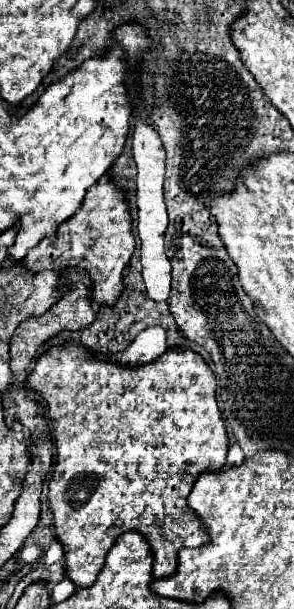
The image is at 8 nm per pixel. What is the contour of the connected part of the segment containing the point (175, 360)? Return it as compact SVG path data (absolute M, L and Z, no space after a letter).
M69 343L65 347L51 347L37 361L33 373L27 379L27 387L31 391L41 393L43 401L47 403L47 413L49 413L51 427L53 427L53 439L55 439L57 455L55 455L53 473L51 473L51 479L49 479L49 509L51 509L51 515L53 515L57 541L65 549L67 577L77 587L91 587L95 583L95 577L99 575L99 569L103 567L103 559L105 559L109 547L113 547L117 537L127 533L127 531L137 531L147 539L147 543L149 543L149 547L151 547L151 551L155 555L153 577L155 579L169 577L177 567L177 551L181 547L201 547L201 545L207 543L207 533L203 533L203 527L199 525L199 519L187 507L187 495L191 493L199 473L221 471L221 467L225 465L225 457L227 457L229 439L227 439L225 423L221 419L217 401L215 401L215 387L217 387L215 375L209 369L209 365L201 359L201 355L197 355L191 349L167 349L167 353L163 353L159 359L155 359L153 363L143 365L143 367L119 367L119 365L107 363L107 361L87 361L89 355L93 355L93 353L87 351L85 347L77 345L77 343Z

